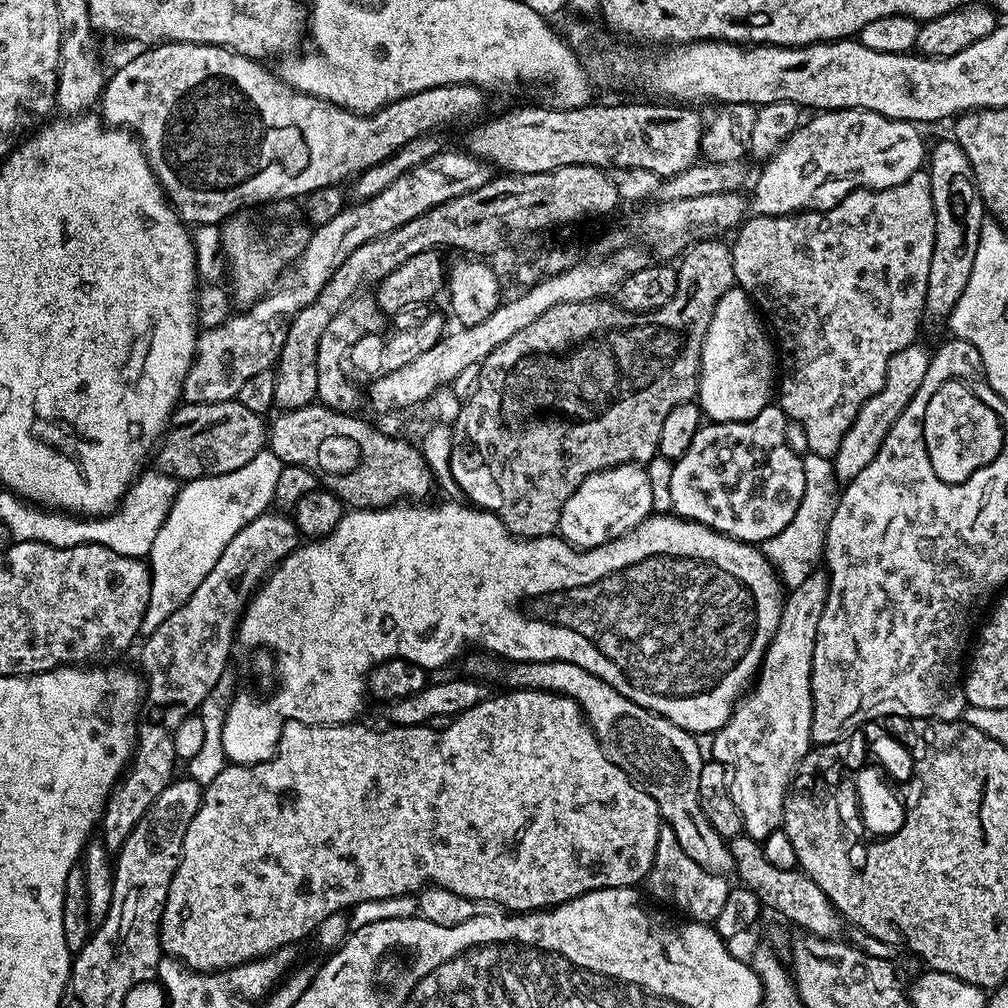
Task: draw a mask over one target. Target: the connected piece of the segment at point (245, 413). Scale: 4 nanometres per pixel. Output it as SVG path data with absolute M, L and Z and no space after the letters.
M224 400L222 403L185 403L173 413L167 431L159 441L154 456L158 460L157 467L184 482L241 469L267 447L267 425L261 413L249 410L233 400Z

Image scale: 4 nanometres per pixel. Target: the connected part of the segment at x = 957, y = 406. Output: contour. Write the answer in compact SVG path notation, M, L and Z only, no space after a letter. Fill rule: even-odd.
M952 372L944 384L932 388L928 404L924 404L924 436L928 464L932 464L932 476L948 488L960 488L976 476L976 468L992 468L996 462L984 462L984 407L989 401L975 387L968 385L968 376L960 378L960 372Z

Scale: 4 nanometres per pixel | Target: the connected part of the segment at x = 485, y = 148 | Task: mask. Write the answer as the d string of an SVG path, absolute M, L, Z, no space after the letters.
M589 102L583 108L557 108L547 106L548 108L512 108L509 112L504 112L501 116L496 116L493 120L488 120L485 124L480 124L468 136L467 151L471 152L479 160L485 160L491 164L493 169L499 170L504 174L521 176L522 174L542 174L550 170L558 170L562 166L578 166L579 164L593 164L595 168L612 170L612 167L622 168L621 170L640 169L642 171L652 171L656 176L667 178L679 174L680 171L686 171L688 167L697 163L701 159L700 143L702 142L705 121L700 120L696 112L691 112L691 107L677 106L672 102L648 102L652 104L596 104Z

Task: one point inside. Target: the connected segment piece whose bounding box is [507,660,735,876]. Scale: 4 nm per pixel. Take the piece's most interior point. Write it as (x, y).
(655, 753)

